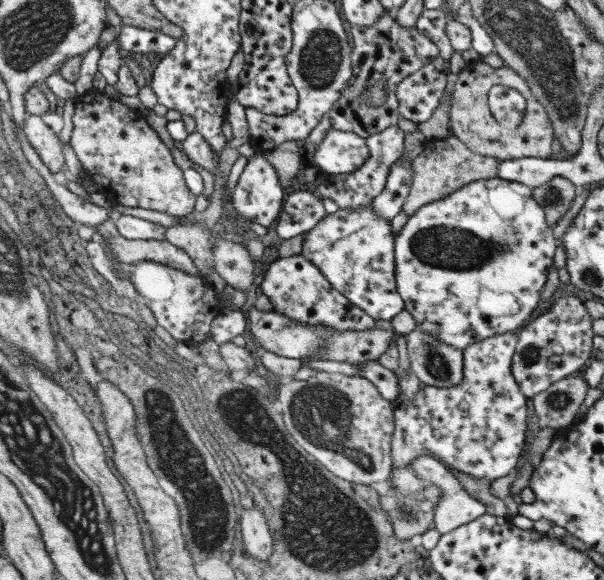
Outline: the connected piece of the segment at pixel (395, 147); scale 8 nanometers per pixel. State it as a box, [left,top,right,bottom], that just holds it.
[313,126,405,209]

